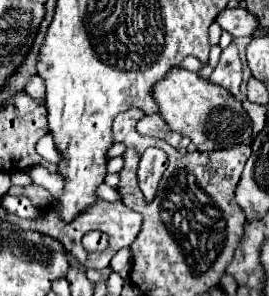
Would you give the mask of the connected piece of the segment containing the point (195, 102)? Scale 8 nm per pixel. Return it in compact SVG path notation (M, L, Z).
M182 68L170 70L170 74L154 86L154 98L160 106L160 116L168 122L168 126L178 130L182 136L188 136L200 152L252 142L252 120L242 104L226 88L202 80L194 72Z

